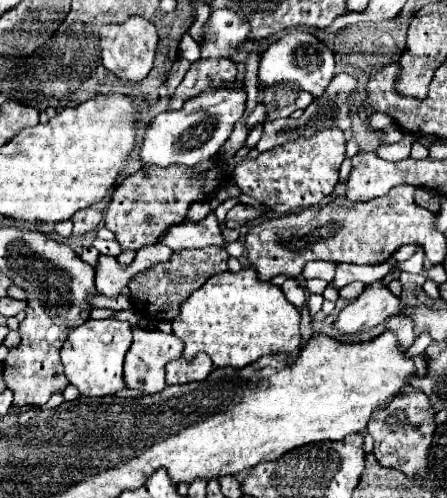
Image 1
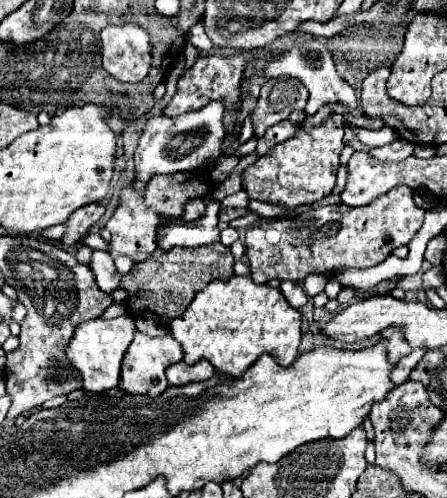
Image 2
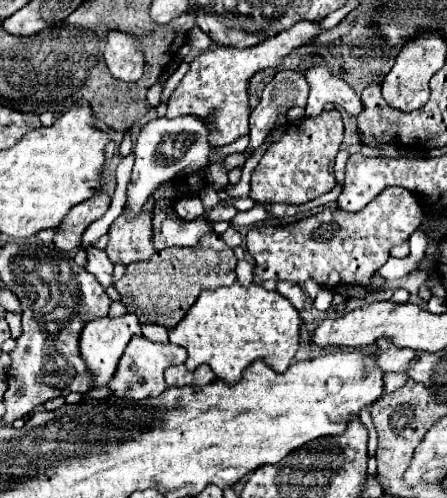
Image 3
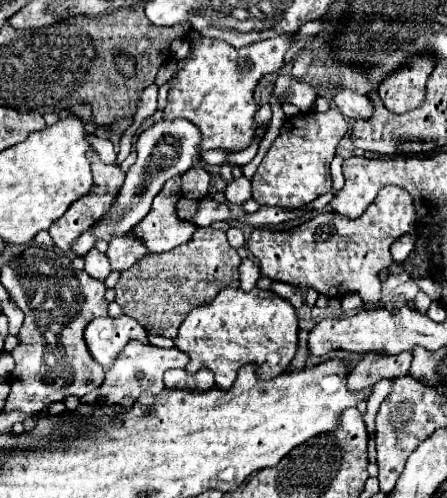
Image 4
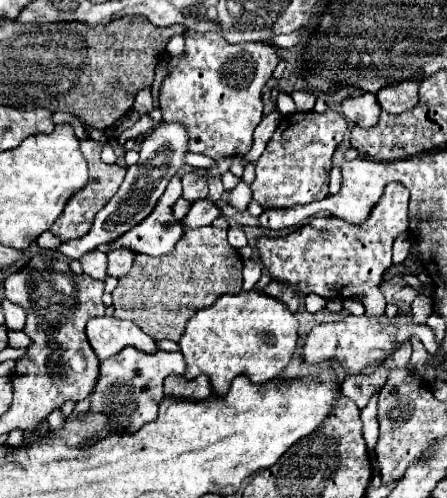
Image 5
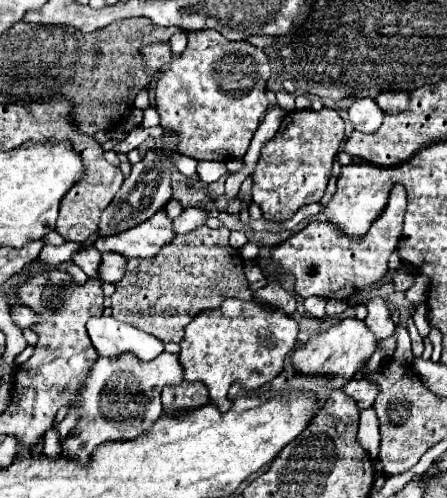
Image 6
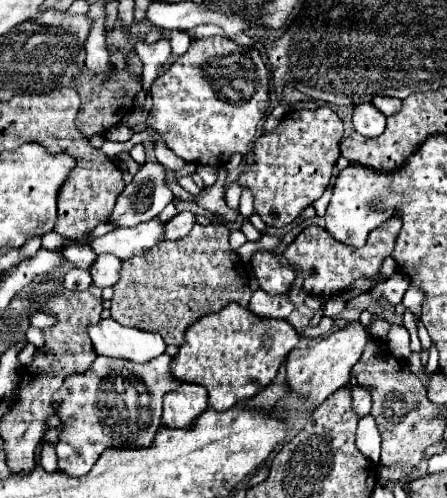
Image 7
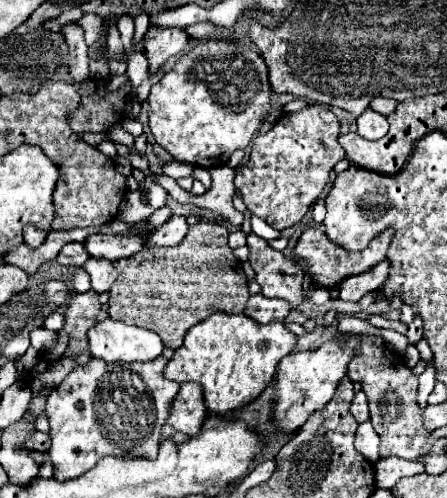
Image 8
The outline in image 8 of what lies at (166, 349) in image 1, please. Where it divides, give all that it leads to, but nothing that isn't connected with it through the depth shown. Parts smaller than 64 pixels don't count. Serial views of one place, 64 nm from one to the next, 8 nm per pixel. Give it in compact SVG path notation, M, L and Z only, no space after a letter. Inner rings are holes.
M158 356L150 362L104 362L90 358L88 364L74 368L62 384L48 396L46 416L50 422L50 464L54 466L54 480L78 478L98 464L104 456L144 456L156 458L160 448L160 432L168 418L170 404L178 394L180 384L162 376L166 358Z

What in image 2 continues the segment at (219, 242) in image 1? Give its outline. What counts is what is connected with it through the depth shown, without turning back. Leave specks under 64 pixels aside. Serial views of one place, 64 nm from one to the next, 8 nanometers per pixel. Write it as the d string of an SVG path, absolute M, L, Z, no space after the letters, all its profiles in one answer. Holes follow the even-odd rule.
M212 194L204 196L204 200L206 200L206 212L200 220L192 224L188 224L186 220L164 220L164 224L160 224L160 232L156 234L158 248L162 250L170 250L174 246L198 248L220 240L218 230L220 202Z

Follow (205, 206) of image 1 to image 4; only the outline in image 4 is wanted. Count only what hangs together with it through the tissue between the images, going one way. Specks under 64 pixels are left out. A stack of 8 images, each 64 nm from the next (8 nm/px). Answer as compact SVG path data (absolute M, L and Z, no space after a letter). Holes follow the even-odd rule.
M180 198L176 204L176 214L180 220L190 220L196 212L196 200L188 200L188 198Z

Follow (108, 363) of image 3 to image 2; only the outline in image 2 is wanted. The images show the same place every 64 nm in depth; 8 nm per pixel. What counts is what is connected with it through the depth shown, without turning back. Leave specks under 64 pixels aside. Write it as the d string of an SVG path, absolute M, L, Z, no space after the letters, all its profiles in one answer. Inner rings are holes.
M128 314L120 316L120 318L112 318L112 320L104 320L104 318L88 320L76 328L76 334L74 334L74 338L66 350L66 356L80 370L86 392L100 394L104 390L116 388L116 384L120 380L122 356L124 356L128 344L132 342L134 330L136 330L134 318Z

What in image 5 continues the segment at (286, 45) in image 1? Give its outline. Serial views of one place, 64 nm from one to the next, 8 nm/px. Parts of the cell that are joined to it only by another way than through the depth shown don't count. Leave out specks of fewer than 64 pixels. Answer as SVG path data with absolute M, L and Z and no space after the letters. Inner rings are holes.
M362 94L362 96L348 98L342 102L342 114L362 128L376 126L380 112L382 110L374 94Z

